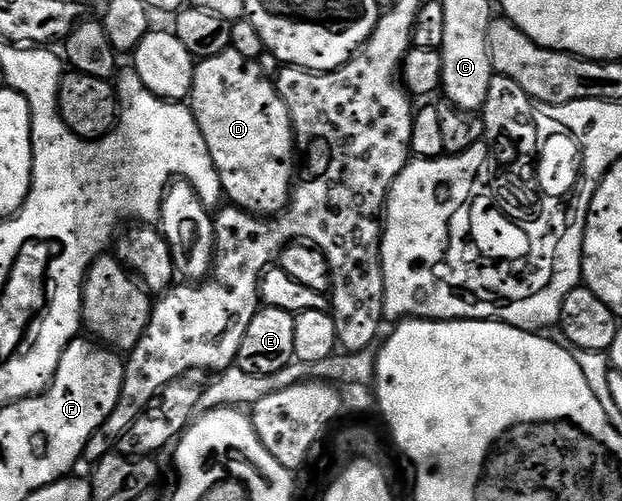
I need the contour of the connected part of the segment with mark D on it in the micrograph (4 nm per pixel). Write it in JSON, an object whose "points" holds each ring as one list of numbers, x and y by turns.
{"points":[[232,47,219,55,198,60,187,104,195,115,195,123,199,123,199,131,203,131,215,171,219,171,222,194,237,208,268,219,283,212,293,196,295,142,293,117,287,103,277,94,276,84,270,78,269,81,265,78,259,65,256,60,244,58]]}

